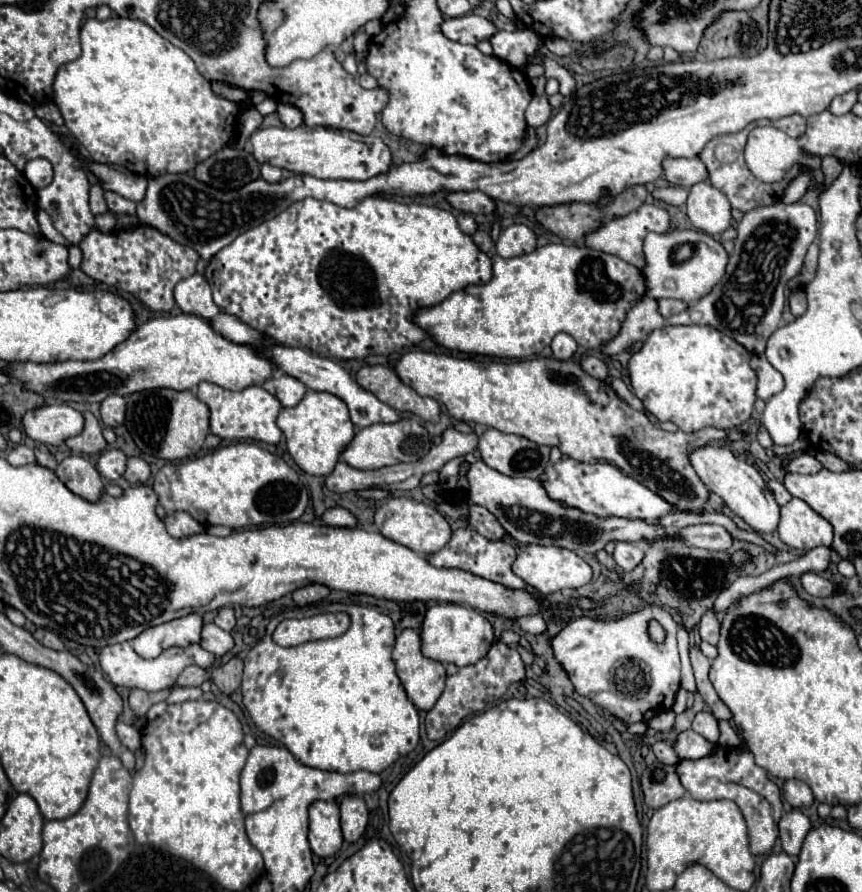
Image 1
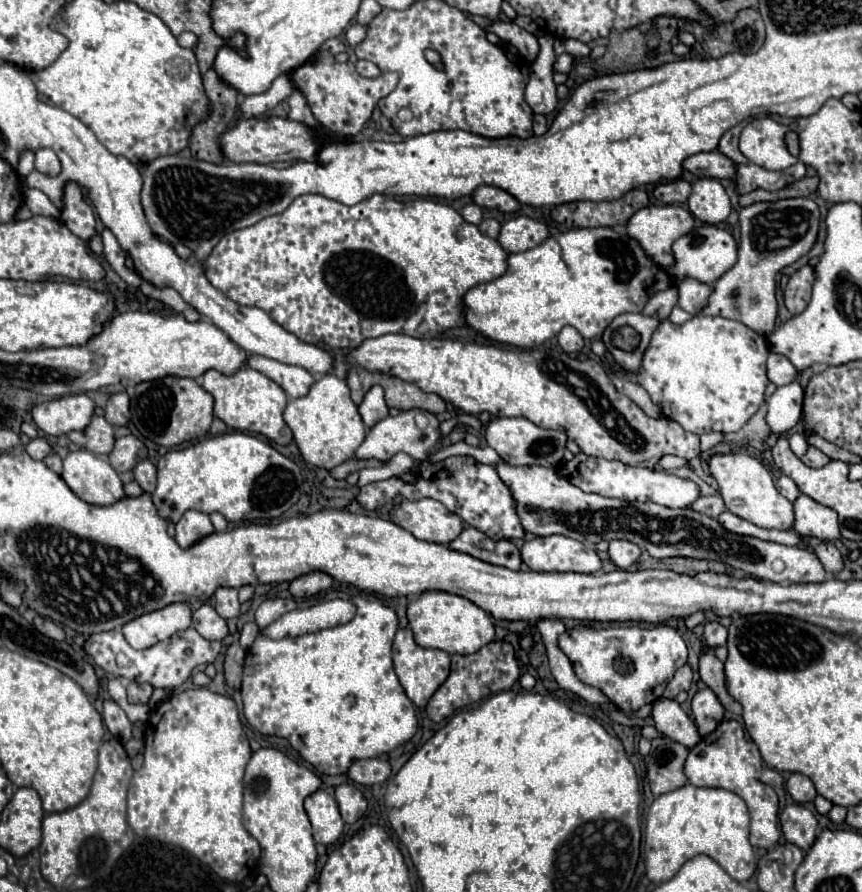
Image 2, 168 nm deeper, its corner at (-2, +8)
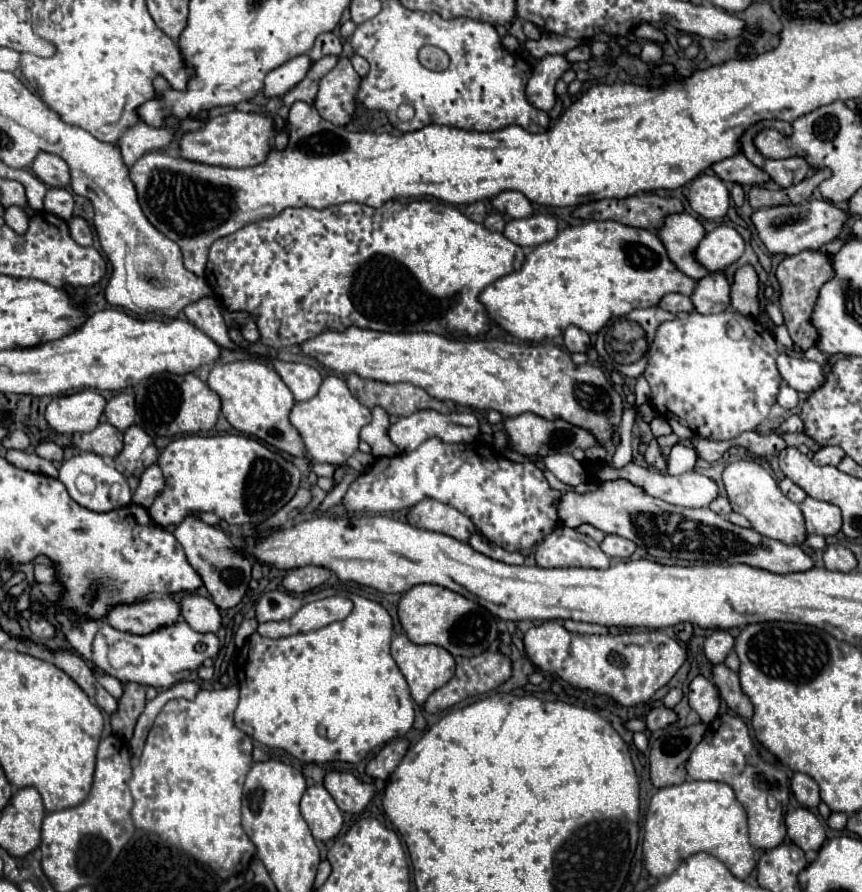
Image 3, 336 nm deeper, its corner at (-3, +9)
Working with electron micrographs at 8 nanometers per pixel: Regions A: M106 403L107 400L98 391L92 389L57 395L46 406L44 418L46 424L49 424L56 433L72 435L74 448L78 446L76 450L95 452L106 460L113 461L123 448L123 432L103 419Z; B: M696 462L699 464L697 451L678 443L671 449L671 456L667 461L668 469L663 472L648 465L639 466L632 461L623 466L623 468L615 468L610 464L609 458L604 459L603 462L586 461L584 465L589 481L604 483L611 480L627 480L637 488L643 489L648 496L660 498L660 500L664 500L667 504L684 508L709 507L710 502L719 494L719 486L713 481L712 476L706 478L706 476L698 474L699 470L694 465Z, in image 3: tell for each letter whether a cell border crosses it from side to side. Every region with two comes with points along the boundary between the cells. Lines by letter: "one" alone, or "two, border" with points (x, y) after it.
A: two, border (103, 419), (89, 431), (78, 431), (72, 435)
B: two, border (696, 469), (688, 469), (677, 474), (666, 471)

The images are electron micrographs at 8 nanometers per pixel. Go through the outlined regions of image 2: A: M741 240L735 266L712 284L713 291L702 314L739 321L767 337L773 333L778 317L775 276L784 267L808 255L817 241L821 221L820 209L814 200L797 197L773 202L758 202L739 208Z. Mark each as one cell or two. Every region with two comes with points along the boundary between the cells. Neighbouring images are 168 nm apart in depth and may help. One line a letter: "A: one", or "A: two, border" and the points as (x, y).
A: one

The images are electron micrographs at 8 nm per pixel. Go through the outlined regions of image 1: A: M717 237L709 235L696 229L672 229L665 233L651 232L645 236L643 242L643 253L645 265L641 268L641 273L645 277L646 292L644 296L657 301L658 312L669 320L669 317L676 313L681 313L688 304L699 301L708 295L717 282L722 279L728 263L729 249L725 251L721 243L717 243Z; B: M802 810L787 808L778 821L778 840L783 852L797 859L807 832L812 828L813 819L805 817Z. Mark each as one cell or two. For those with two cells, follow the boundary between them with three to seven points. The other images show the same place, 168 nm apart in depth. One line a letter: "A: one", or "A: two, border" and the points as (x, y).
A: two, border (655, 299), (670, 297), (688, 303)
B: one

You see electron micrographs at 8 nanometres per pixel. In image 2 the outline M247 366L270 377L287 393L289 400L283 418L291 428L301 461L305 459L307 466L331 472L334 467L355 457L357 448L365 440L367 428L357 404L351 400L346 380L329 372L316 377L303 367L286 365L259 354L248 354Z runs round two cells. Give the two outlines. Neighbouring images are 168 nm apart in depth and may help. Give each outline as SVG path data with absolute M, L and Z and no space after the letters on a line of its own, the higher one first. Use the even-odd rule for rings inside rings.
M248 354L247 366L270 377L287 393L290 400L307 395L317 378L303 367L286 365L259 354Z
M329 372L316 378L307 395L289 399L283 418L291 428L301 461L305 459L307 466L317 466L329 472L354 458L366 437L366 425L357 404L351 400L346 380Z

